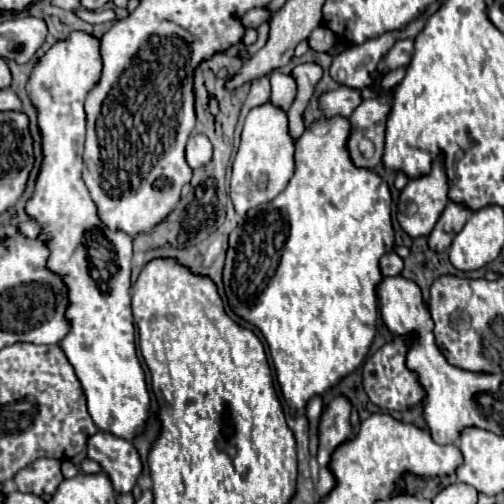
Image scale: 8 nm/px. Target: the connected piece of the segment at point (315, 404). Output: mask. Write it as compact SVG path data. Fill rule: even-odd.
M316 396L308 402L308 408L306 408L306 418L308 418L308 424L310 424L310 430L318 430L318 420L322 416L322 410L324 410L324 404L322 404L322 398Z

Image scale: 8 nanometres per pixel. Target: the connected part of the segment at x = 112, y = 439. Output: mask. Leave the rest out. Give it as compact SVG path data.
M96 432L88 438L88 458L102 466L116 492L130 492L142 472L142 462L132 442L106 432Z

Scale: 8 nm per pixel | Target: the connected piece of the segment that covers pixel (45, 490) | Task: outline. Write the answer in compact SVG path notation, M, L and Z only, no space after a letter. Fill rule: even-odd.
M40 458L14 476L20 492L30 492L36 496L52 496L52 492L56 492L60 486L60 480L64 480L60 472L60 460L54 458Z

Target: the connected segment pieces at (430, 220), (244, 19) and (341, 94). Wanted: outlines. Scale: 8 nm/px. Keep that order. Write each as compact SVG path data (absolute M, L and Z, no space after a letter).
M436 160L432 164L432 172L428 176L410 180L406 184L406 188L400 192L398 198L398 206L396 206L396 220L400 224L400 228L410 236L410 238L418 238L418 236L428 236L434 228L434 224L438 222L442 210L448 204L448 182L446 182L446 172L440 160Z
M254 8L254 10L248 10L246 14L240 16L240 22L244 28L258 28L262 22L266 22L270 18L270 12L264 8Z
M340 86L336 90L322 92L318 96L318 108L322 110L324 118L334 118L334 116L348 118L360 102L362 102L360 92L348 86Z

